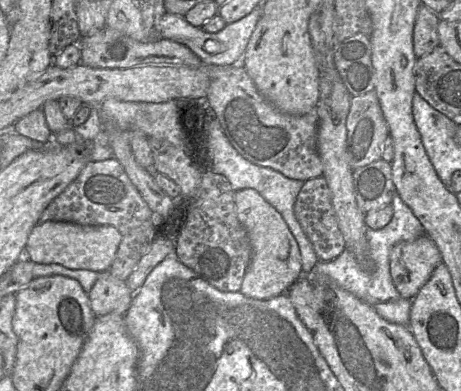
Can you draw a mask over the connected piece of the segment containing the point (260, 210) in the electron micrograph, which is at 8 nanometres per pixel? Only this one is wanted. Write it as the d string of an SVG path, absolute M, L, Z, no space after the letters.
M245 188L235 192L235 209L238 220L247 232L251 258L240 292L258 300L270 299L286 293L304 273L299 246L281 214L256 190Z

